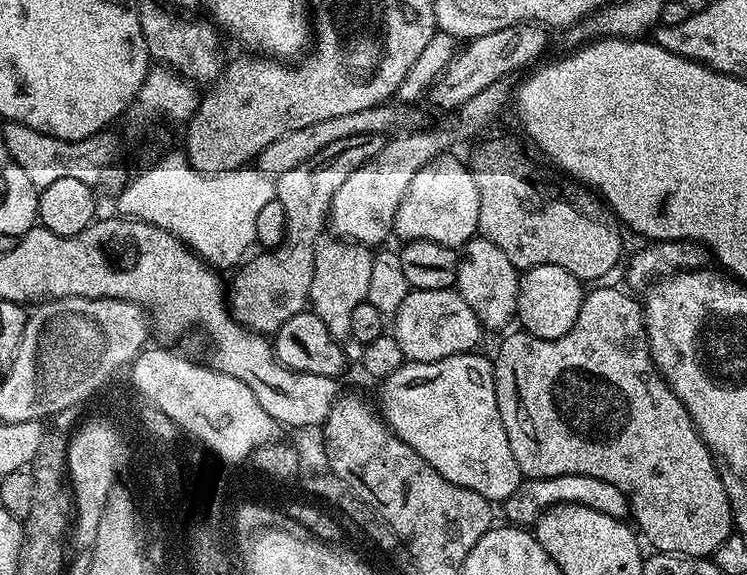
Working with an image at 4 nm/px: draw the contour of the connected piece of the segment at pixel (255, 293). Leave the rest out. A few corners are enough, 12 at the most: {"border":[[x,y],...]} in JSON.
{"border":[[354,134],[275,177],[277,248],[230,280],[243,328],[274,334],[309,307],[338,186],[386,140]]}

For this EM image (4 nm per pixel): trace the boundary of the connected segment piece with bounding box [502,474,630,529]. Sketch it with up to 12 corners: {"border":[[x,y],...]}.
{"border":[[590,474],[521,479],[502,502],[527,529],[546,508],[577,504],[627,521],[618,486]]}

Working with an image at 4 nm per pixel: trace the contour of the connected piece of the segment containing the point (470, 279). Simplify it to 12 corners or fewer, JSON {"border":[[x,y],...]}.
{"border":[[483,238],[459,253],[454,287],[484,329],[507,329],[521,273]]}

